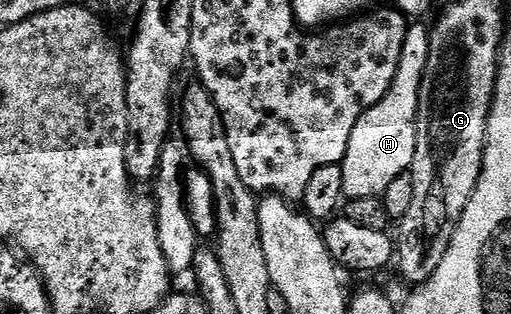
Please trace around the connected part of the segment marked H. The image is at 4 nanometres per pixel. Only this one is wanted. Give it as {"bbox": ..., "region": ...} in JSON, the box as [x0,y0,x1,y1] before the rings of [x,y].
{"bbox":[343,30,431,199],"region":[[[425,30],[408,34],[403,60],[393,85],[377,105],[373,105],[357,121],[349,141],[343,169],[343,194],[350,199],[367,199],[370,195],[382,196],[397,181],[408,174],[419,151],[419,94],[425,91],[425,72],[429,67],[431,40]]]}

